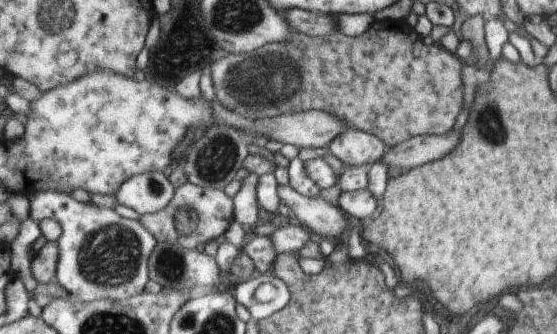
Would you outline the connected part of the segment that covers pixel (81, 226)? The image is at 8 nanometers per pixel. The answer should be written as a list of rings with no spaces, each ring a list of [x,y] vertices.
[[[51,189],[36,190],[26,196],[31,220],[39,223],[44,218],[53,218],[62,227],[61,237],[56,241],[59,246],[59,257],[55,275],[56,281],[69,292],[72,299],[84,303],[106,299],[119,301],[140,294],[144,290],[146,282],[150,280],[148,259],[158,242],[139,220],[127,219],[114,209],[98,207],[93,203],[82,203],[68,193]]]

